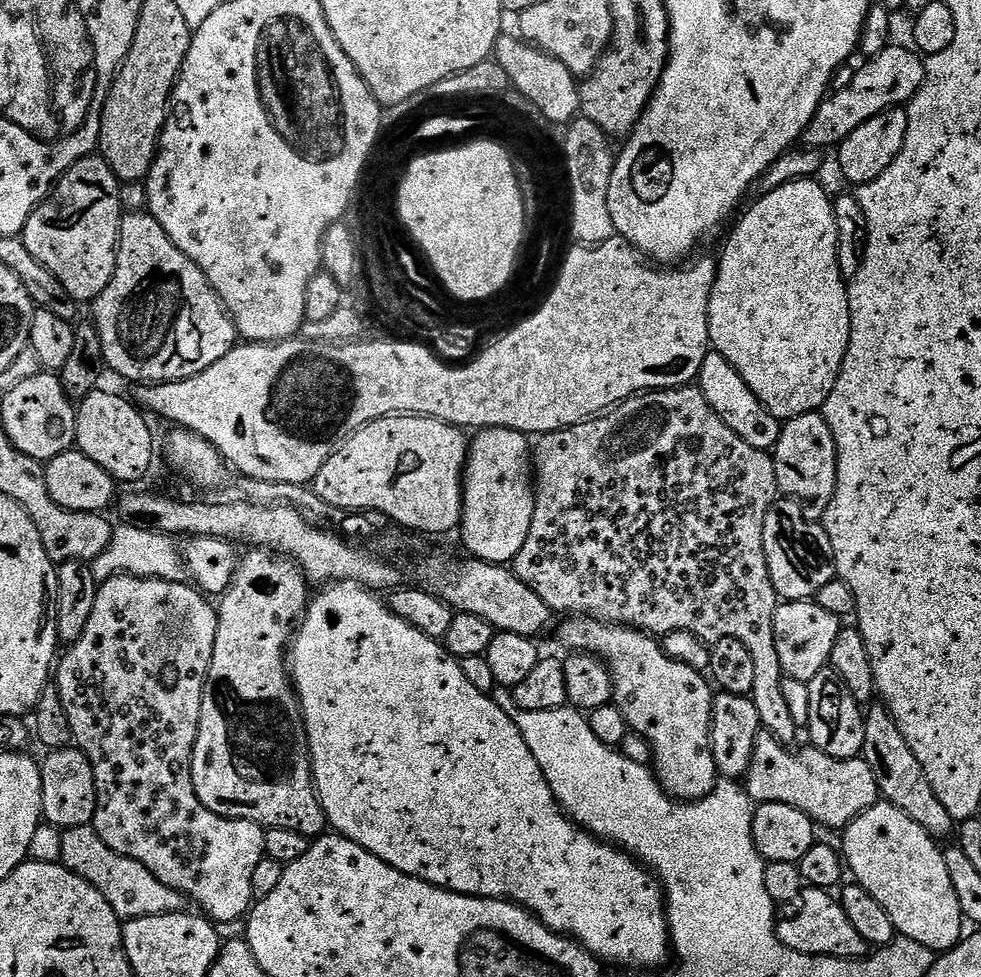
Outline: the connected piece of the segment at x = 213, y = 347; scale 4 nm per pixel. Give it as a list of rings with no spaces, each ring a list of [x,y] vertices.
[[[147,211],[129,212],[120,221],[120,246],[116,250],[116,269],[110,278],[110,286],[106,286],[106,290],[102,290],[102,294],[91,305],[92,316],[100,341],[102,342],[102,350],[99,355],[102,357],[103,363],[113,368],[120,376],[125,376],[128,380],[137,380],[137,385],[147,386],[149,384],[169,384],[175,380],[185,380],[204,372],[210,366],[214,366],[214,362],[218,362],[218,358],[225,356],[231,348],[236,347],[238,343],[238,333],[236,331],[236,323],[232,321],[224,304],[218,298],[216,291],[210,286],[210,282],[206,278],[206,274],[202,274],[202,270],[198,270],[198,266],[186,254],[182,254],[182,250],[178,248],[170,240],[166,234],[166,230],[162,230],[159,222],[153,218]]]

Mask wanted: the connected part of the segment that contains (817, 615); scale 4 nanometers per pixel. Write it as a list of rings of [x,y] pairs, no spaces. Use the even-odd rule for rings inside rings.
[[[786,600],[776,605],[774,614],[774,646],[778,650],[778,662],[789,680],[809,681],[823,668],[829,667],[834,642],[842,629],[841,617],[822,610],[811,600]]]

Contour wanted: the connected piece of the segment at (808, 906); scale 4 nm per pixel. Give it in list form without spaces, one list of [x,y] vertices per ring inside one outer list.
[[[805,887],[800,906],[778,924],[780,941],[795,952],[807,956],[833,956],[839,960],[858,960],[867,957],[870,945],[854,930],[854,922],[846,918],[846,910],[831,891]]]

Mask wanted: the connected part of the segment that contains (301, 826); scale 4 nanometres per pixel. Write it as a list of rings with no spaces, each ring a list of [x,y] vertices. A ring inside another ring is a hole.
[[[264,546],[248,551],[252,552],[243,553],[232,584],[218,600],[218,634],[192,755],[194,790],[206,810],[228,820],[249,820],[265,829],[298,830],[303,836],[316,838],[325,831],[326,821],[312,782],[312,757],[308,755],[300,705],[286,667],[286,649],[294,625],[307,609],[310,584],[300,565],[279,551]]]

